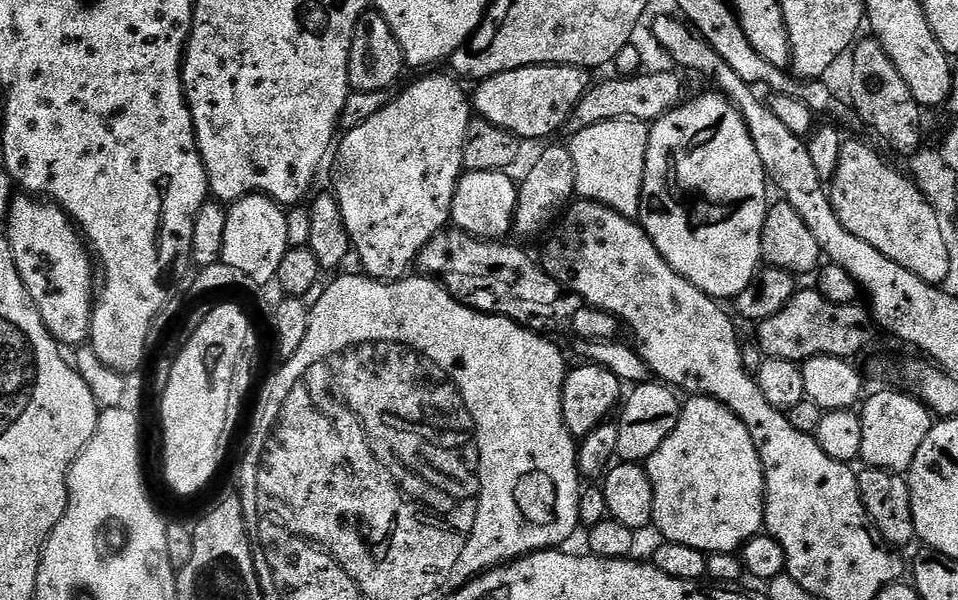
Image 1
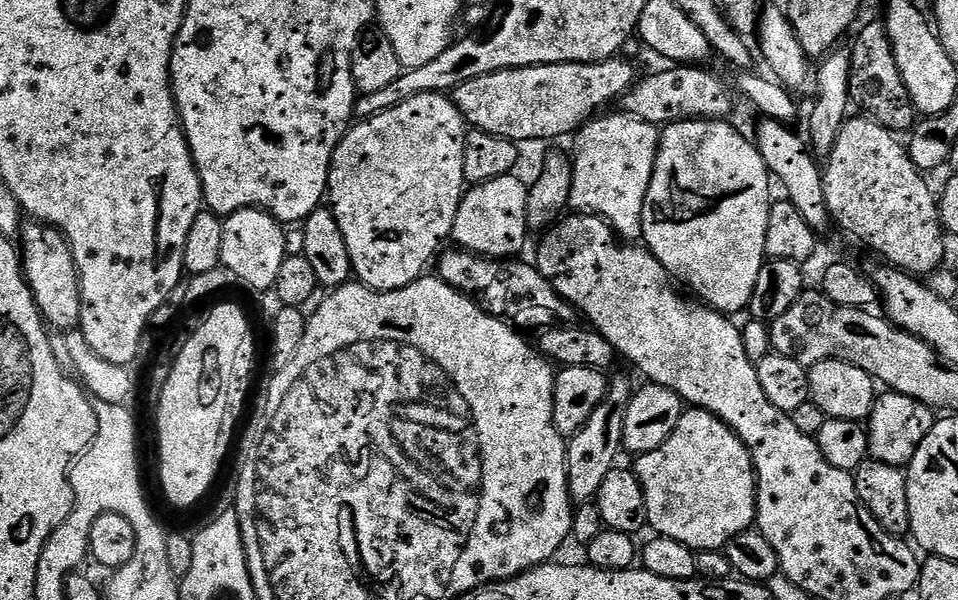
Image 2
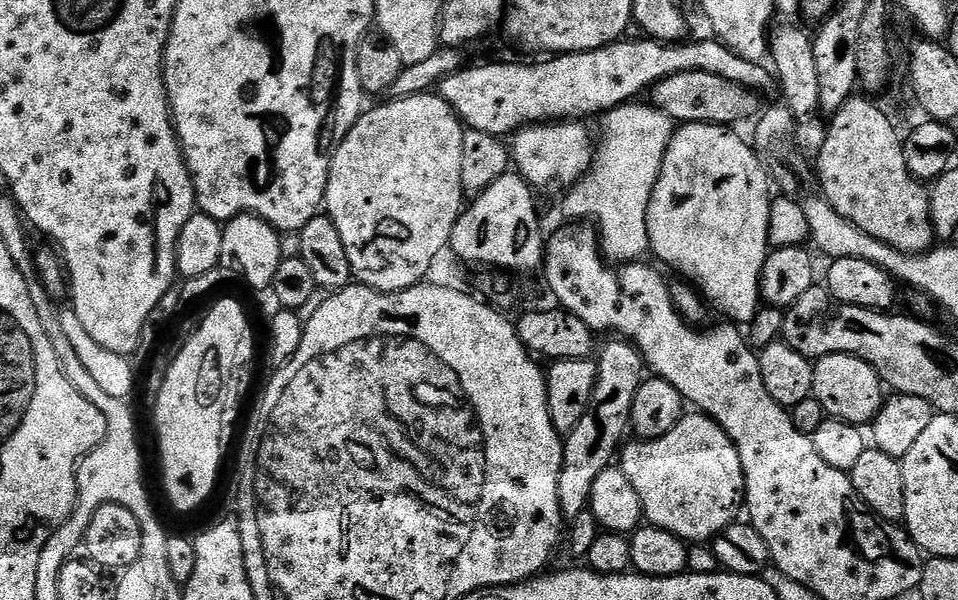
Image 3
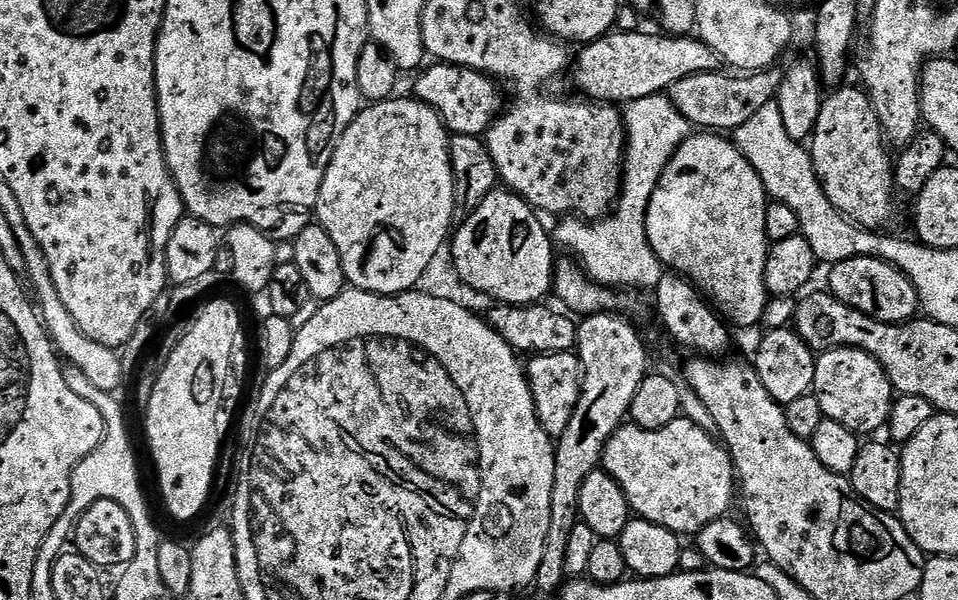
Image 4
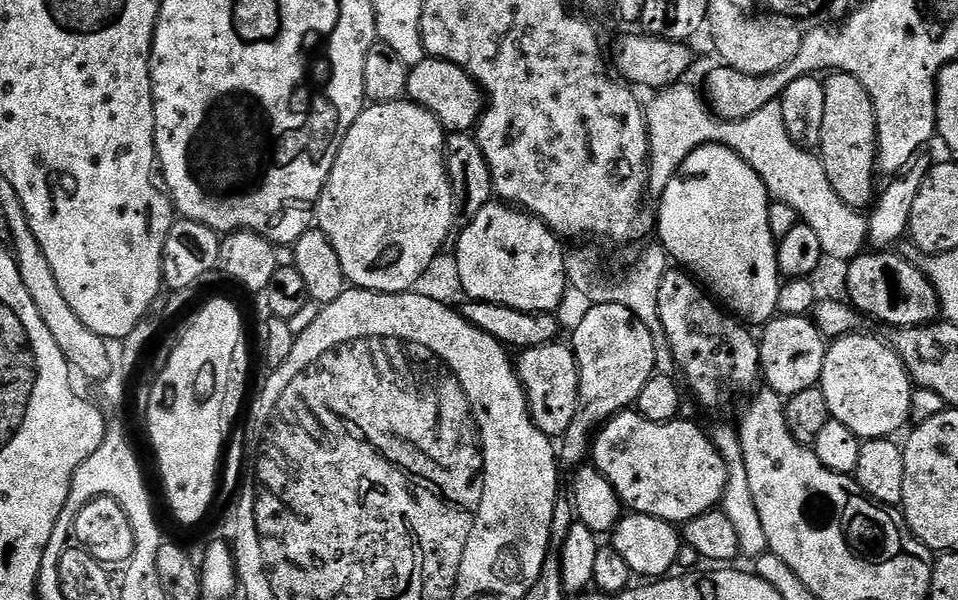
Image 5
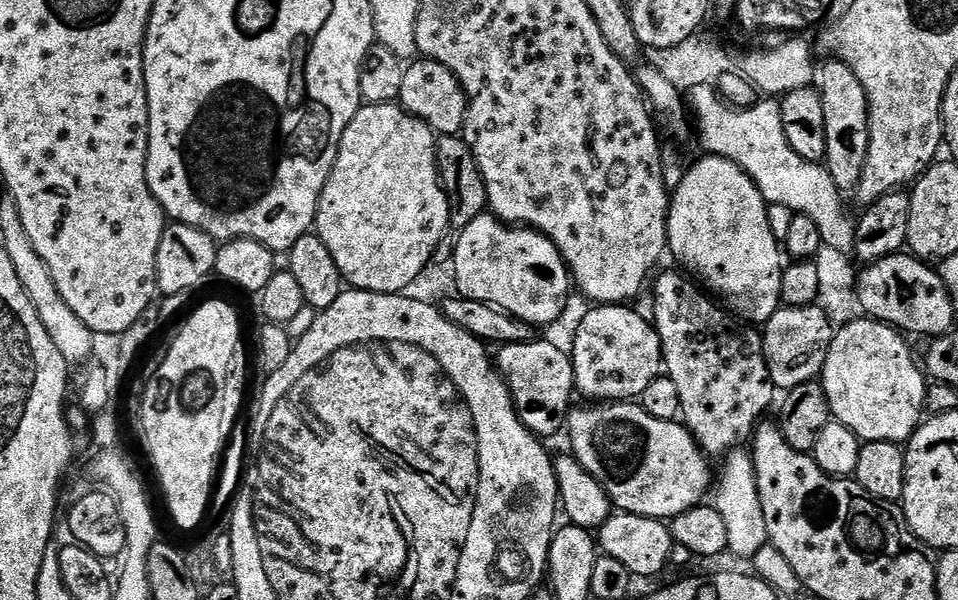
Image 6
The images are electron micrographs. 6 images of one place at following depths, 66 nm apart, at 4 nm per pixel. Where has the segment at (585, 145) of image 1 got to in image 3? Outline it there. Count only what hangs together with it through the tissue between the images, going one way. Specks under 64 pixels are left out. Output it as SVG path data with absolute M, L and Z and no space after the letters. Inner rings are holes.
M640 103L619 104L603 113L590 170L567 189L568 197L564 200L568 218L594 221L601 253L605 260L616 266L635 264L647 257L644 255L649 255L650 198L674 131L674 121L665 112L652 107L651 103Z

